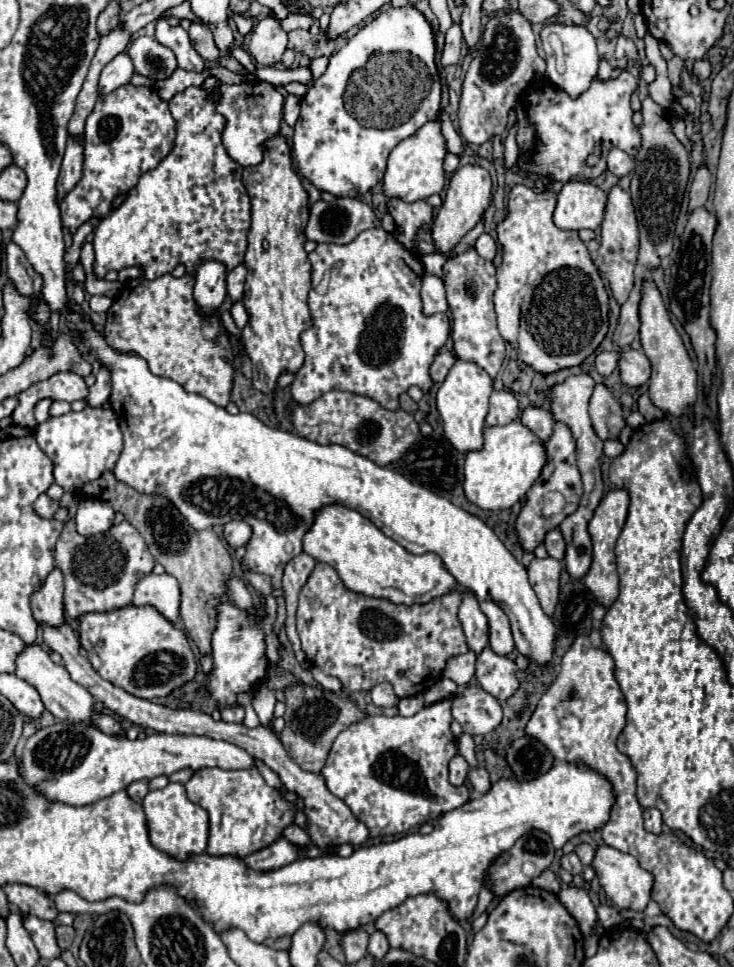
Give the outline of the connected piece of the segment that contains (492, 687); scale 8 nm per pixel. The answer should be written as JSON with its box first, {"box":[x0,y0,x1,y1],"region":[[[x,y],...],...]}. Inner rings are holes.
{"box":[475,646,519,702],"region":[[[485,646],[481,654],[477,654],[475,678],[477,684],[485,692],[491,692],[491,696],[495,696],[499,702],[511,698],[519,688],[515,662],[511,658],[495,654],[489,646]]]}

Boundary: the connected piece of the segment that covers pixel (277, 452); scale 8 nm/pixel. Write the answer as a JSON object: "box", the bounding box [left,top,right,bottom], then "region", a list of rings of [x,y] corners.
{"box":[67,314,555,668],"region":[[[77,314],[67,316],[69,328],[79,330],[85,344],[95,350],[97,358],[111,370],[111,398],[109,404],[119,420],[123,432],[123,452],[117,460],[113,474],[117,480],[129,484],[143,494],[163,494],[167,496],[185,520],[195,530],[213,528],[217,524],[227,524],[231,520],[243,520],[253,528],[251,540],[247,542],[245,564],[251,570],[269,574],[273,580],[273,596],[283,594],[281,576],[287,560],[303,552],[303,536],[311,528],[319,510],[329,504],[343,504],[371,520],[389,538],[399,542],[411,554],[435,552],[441,556],[443,566],[453,574],[453,578],[467,590],[471,590],[479,602],[493,600],[509,616],[515,648],[525,658],[533,660],[537,666],[545,668],[553,660],[555,650],[555,624],[541,610],[539,600],[527,580],[527,568],[515,560],[515,556],[505,548],[505,544],[495,536],[495,532],[477,516],[465,512],[463,508],[451,504],[449,500],[429,492],[421,484],[409,482],[403,474],[377,466],[365,456],[353,454],[339,444],[317,444],[307,438],[283,432],[279,428],[269,428],[255,416],[247,412],[229,414],[227,410],[215,406],[199,394],[185,392],[177,382],[161,378],[149,372],[147,362],[135,354],[117,354],[105,344],[93,326]]]}

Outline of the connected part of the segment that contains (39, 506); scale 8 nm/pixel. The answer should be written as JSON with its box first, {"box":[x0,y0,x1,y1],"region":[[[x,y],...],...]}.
{"box":[35,494,59,518],"region":[[[47,494],[39,496],[37,502],[35,502],[35,512],[41,518],[53,518],[57,510],[59,510],[59,500],[51,500]]]}

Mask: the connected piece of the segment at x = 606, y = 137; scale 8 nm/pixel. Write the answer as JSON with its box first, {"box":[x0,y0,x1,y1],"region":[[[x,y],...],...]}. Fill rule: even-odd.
{"box":[519,70,641,182],"region":[[[623,70],[617,80],[593,80],[591,88],[583,92],[577,100],[571,100],[565,92],[551,86],[545,78],[535,80],[535,84],[525,94],[523,102],[529,120],[535,124],[539,142],[527,162],[519,160],[521,170],[527,174],[545,174],[557,182],[569,182],[571,178],[595,180],[605,172],[605,158],[611,148],[627,150],[627,154],[635,160],[641,144],[639,130],[631,120],[633,110],[629,106],[629,96],[635,88],[637,80],[627,70]],[[597,144],[601,144],[599,162],[595,168],[587,168],[585,158],[593,154]]]}

